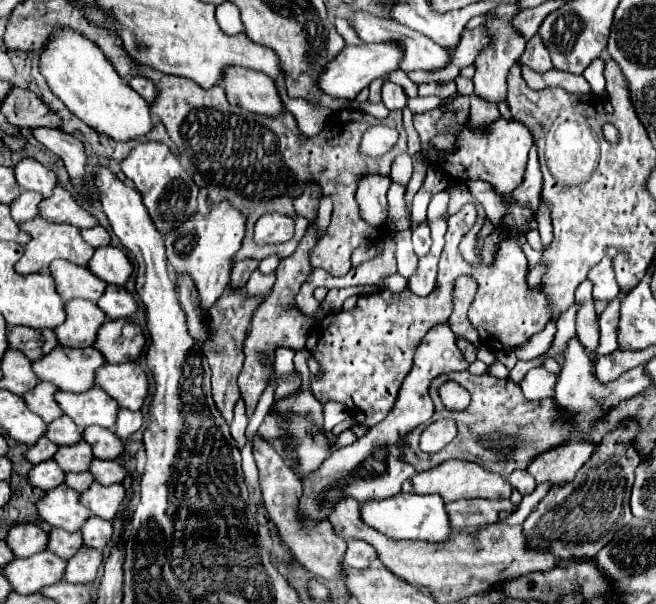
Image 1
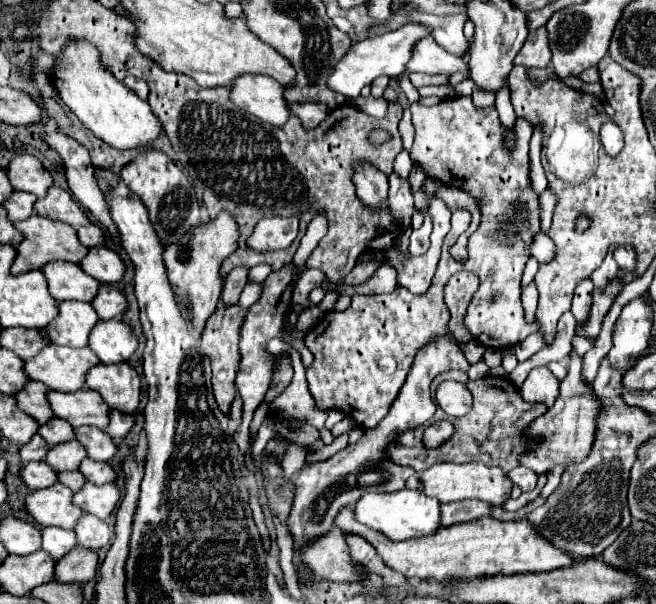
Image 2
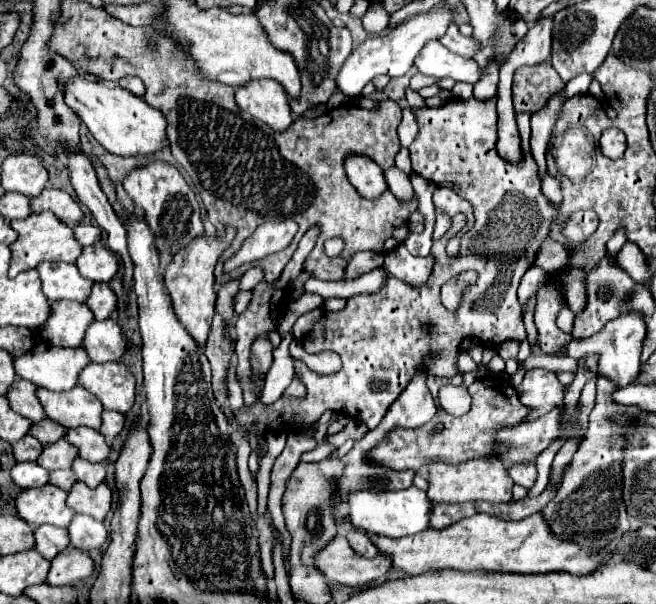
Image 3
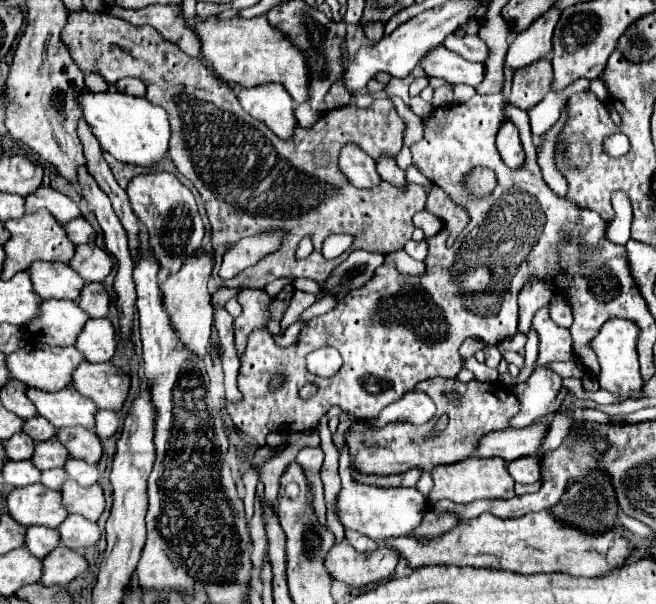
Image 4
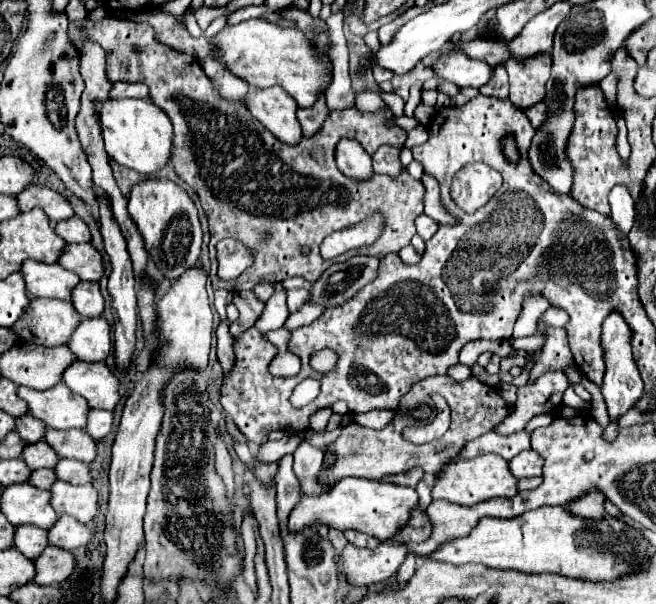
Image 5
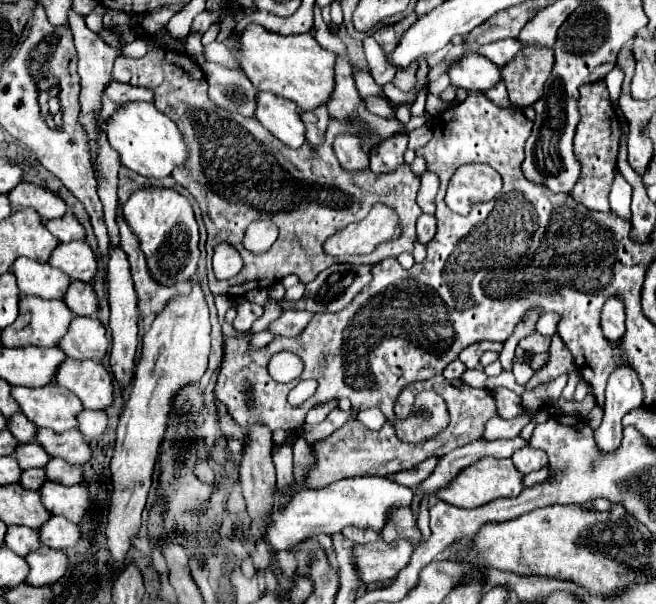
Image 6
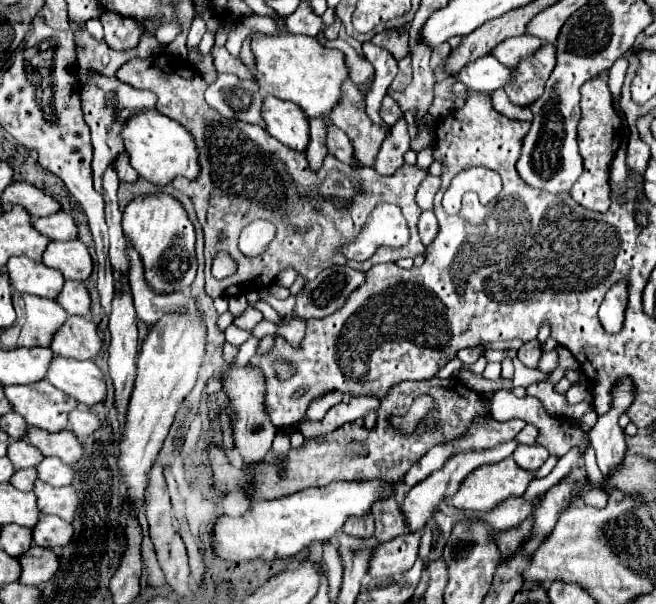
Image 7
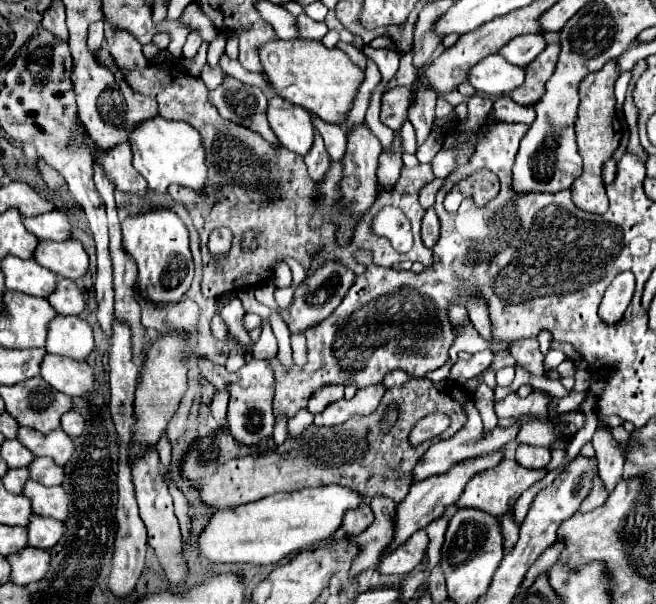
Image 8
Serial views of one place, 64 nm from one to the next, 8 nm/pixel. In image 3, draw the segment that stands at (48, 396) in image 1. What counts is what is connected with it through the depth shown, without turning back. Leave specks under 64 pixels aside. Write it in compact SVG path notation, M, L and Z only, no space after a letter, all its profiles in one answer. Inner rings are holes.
M16 380L16 384L12 384L12 388L10 388L10 392L6 392L10 408L14 412L18 412L20 416L26 416L32 422L46 418L40 402L36 398L36 388L38 386L34 386L28 380Z

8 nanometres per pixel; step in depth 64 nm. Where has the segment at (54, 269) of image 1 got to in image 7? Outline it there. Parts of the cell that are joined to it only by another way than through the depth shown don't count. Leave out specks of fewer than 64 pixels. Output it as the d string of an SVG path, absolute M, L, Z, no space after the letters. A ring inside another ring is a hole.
M14 256L6 264L10 284L16 292L34 294L42 298L56 298L62 290L64 276L54 268L44 266L42 262L28 260L24 256Z

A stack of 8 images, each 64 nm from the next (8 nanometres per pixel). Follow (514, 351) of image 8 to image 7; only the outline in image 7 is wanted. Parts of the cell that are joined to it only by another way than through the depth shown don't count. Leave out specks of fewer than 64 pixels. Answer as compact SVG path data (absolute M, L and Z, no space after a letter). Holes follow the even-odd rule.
M536 340L526 342L522 348L518 348L518 358L528 368L538 368L540 356L542 356L542 352L540 352L540 344Z

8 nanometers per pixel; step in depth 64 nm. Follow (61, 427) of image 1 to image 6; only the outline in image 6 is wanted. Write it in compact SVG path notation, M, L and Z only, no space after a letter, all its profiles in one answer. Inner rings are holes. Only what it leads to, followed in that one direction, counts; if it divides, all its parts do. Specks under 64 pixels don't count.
M16 412L8 418L8 430L12 436L16 436L18 442L32 442L36 434L36 426L26 416L22 416L22 412Z

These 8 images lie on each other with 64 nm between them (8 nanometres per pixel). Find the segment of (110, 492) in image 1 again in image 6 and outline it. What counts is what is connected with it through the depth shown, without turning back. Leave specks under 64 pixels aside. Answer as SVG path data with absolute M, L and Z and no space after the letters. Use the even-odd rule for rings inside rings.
M46 482L40 488L40 496L50 514L60 514L72 522L78 522L88 506L88 490L84 484L62 486L56 482Z

